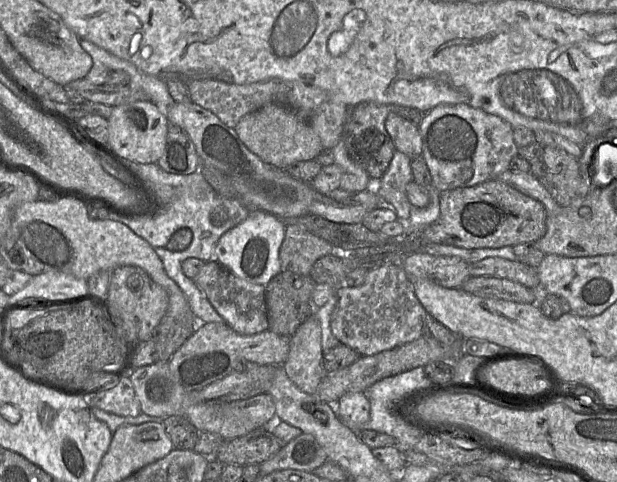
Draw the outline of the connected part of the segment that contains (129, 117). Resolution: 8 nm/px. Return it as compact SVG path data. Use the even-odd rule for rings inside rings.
M134 101L114 106L109 116L108 143L114 151L132 162L156 163L162 156L167 141L169 122L163 109L159 109L152 101Z

